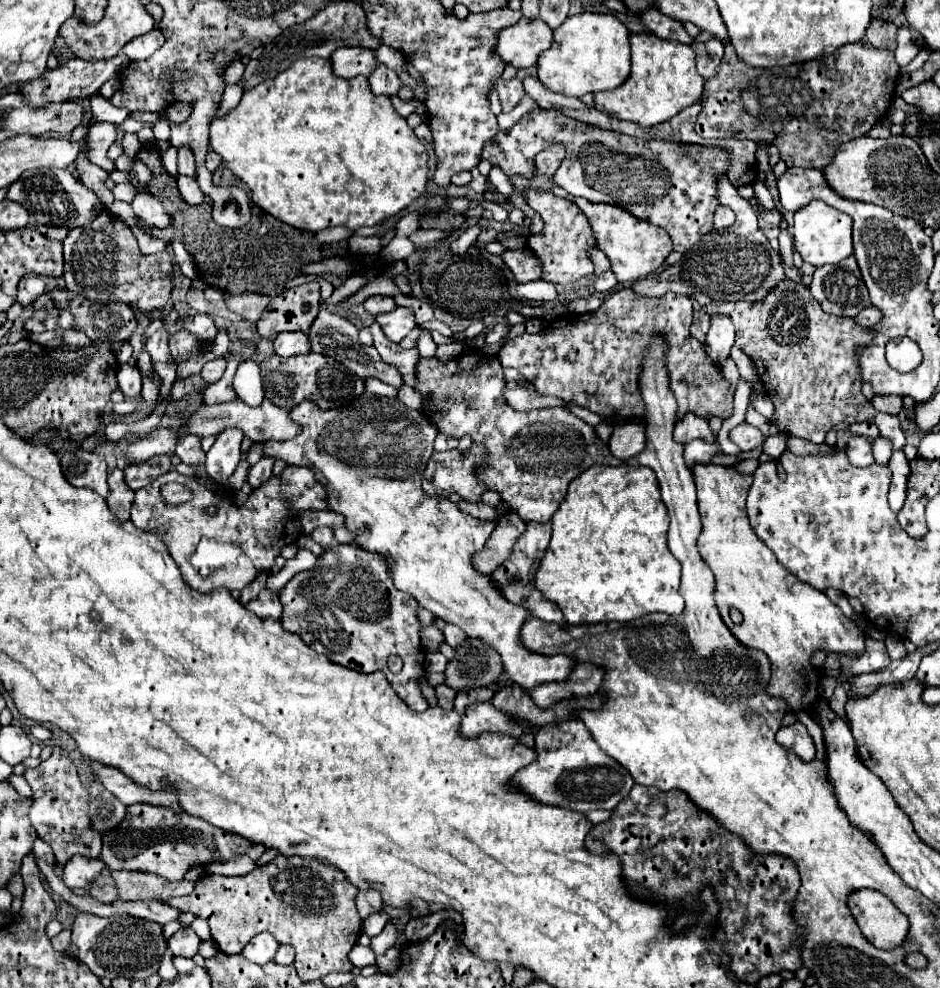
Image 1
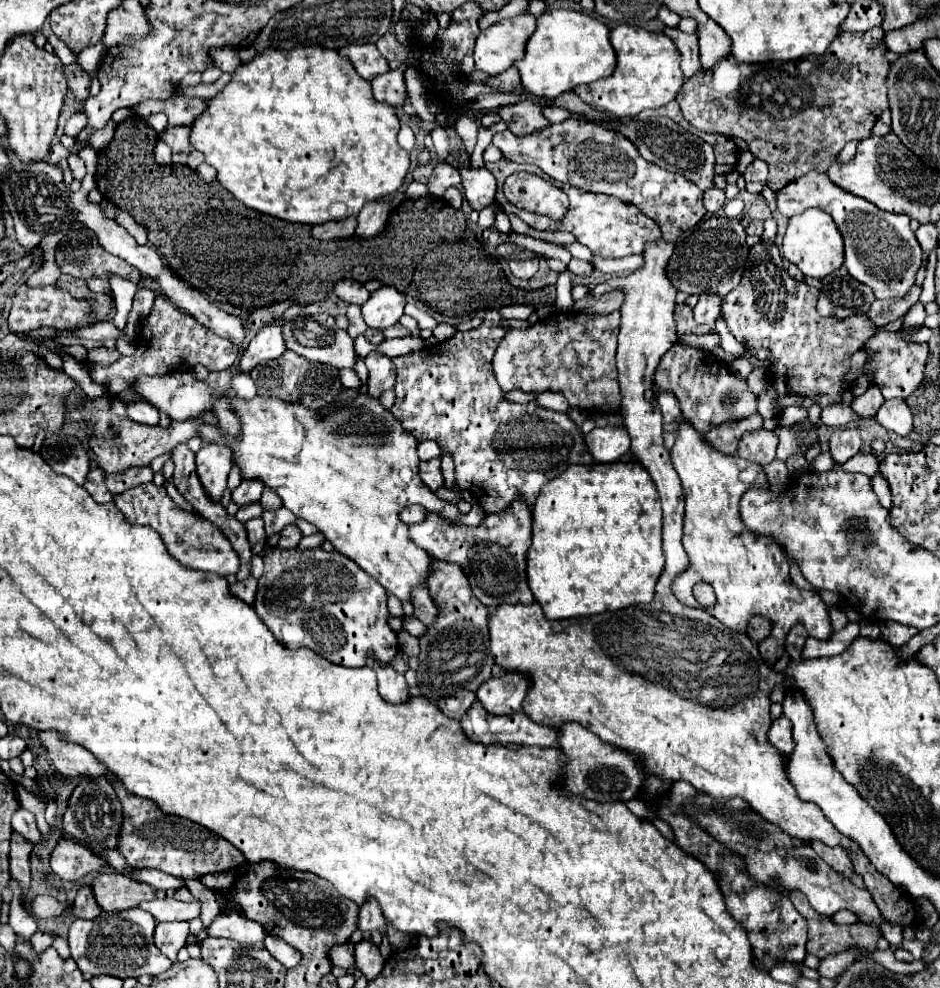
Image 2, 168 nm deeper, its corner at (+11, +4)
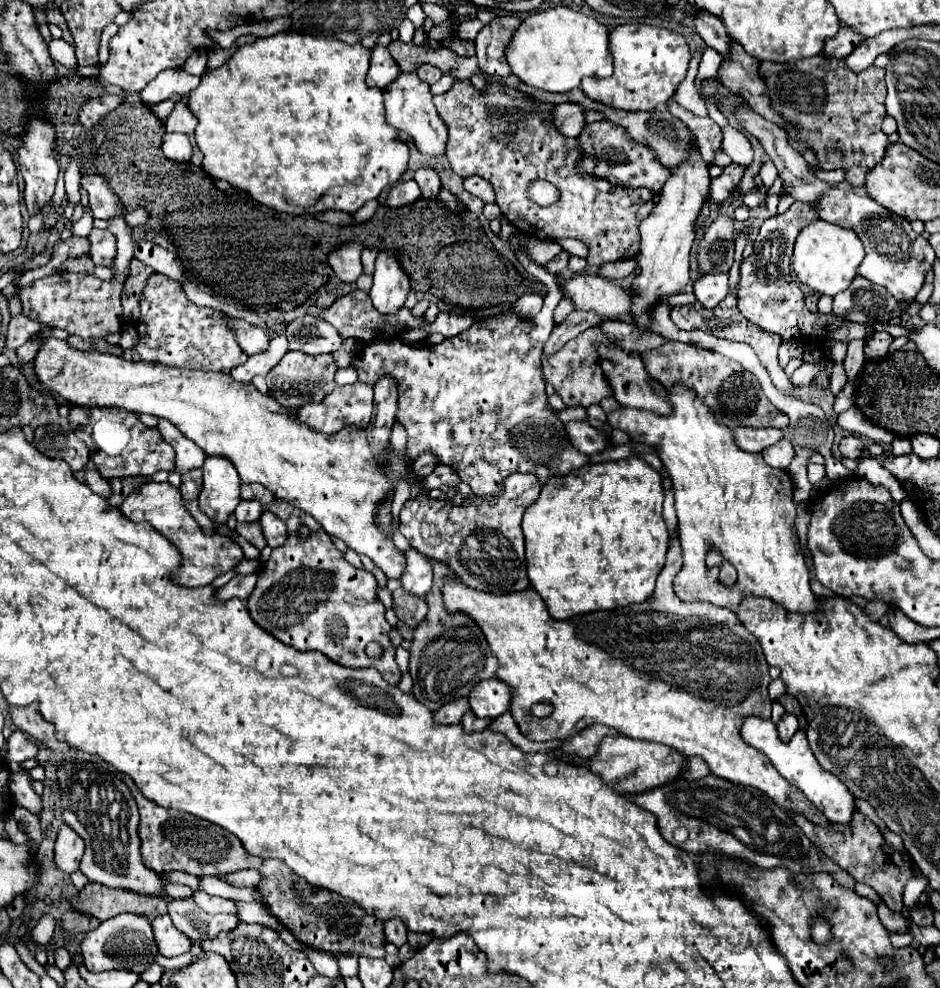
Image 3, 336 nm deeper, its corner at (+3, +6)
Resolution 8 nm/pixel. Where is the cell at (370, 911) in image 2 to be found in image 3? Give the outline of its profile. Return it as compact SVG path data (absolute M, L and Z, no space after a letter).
M388 919L384 923L384 937L388 943L394 943L396 947L402 947L406 943L406 927L400 919Z

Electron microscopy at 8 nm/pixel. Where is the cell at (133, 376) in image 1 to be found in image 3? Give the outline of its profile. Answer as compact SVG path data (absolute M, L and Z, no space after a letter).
M158 419L158 431L176 451L176 473L184 475L204 463L206 453L194 441L184 437L168 419Z

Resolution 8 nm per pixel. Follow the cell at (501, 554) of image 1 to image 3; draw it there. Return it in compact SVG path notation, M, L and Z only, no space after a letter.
M426 595L426 603L428 615L418 629L414 629L410 649L410 677L414 679L412 695L430 711L438 711L448 701L466 697L476 683L494 677L498 661L492 649L488 649L484 633L480 633L478 625L474 625L468 615L448 613L442 595Z

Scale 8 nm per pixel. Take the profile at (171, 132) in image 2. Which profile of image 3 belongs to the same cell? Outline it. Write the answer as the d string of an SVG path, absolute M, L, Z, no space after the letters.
M176 103L172 115L166 121L166 131L168 133L184 133L184 135L192 135L196 129L196 117L192 117L192 113L188 111L186 103Z

